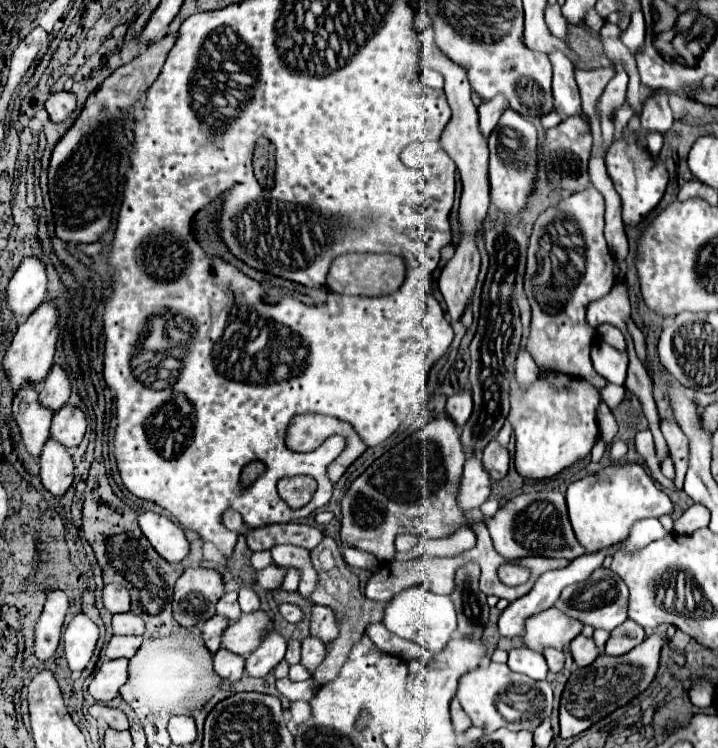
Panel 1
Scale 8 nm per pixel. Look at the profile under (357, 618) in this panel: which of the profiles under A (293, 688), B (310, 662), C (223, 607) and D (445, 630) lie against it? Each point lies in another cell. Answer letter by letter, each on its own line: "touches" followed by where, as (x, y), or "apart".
A: touches (315, 680)
B: touches (321, 662)
C: apart
D: touches (384, 611)

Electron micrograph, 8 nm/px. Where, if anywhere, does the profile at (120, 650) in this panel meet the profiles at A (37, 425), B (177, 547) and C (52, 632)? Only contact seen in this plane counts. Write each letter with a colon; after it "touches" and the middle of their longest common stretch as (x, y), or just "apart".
A: apart
B: apart
C: apart

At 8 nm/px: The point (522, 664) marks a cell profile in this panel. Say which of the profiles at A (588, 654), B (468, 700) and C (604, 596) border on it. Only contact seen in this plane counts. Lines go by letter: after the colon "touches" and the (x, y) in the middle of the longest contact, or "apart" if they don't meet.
A: apart
B: touches (511, 668)
C: apart

